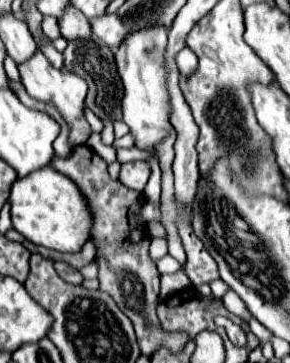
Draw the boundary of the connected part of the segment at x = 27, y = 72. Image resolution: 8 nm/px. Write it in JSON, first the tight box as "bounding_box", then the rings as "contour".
{"bounding_box":[19,50,91,146],"contour":[[[35,50],[33,58],[29,58],[29,62],[23,62],[19,66],[19,74],[21,74],[21,82],[23,82],[29,96],[53,104],[63,114],[65,122],[71,126],[69,144],[71,146],[85,144],[89,134],[91,134],[89,124],[83,120],[83,100],[87,96],[87,82],[81,76],[77,76],[77,74],[73,74],[69,70],[53,68],[51,62],[45,58],[45,54],[41,54],[41,50]]]}

